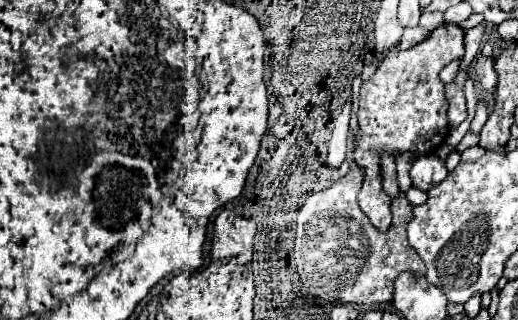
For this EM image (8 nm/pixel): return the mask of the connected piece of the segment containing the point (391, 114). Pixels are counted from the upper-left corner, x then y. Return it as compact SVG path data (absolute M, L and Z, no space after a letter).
M446 23L438 29L434 29L430 33L430 37L406 51L400 49L390 49L388 55L382 59L382 63L378 65L376 73L362 85L360 89L360 109L358 109L358 125L360 131L356 135L356 151L354 151L354 159L360 167L364 167L366 177L362 183L362 189L358 193L358 203L360 209L368 215L368 219L372 221L372 225L380 231L386 231L390 227L390 197L382 191L382 179L378 177L380 173L380 153L402 153L402 151L410 151L414 157L418 155L426 155L426 153L434 153L446 139L448 135L448 101L444 99L444 83L440 81L438 73L442 71L442 67L446 67L450 61L454 61L456 57L464 55L464 31L458 25Z

